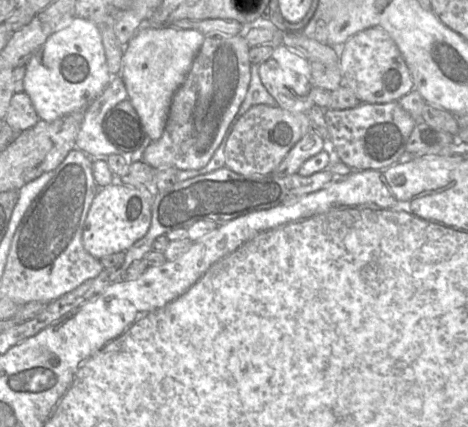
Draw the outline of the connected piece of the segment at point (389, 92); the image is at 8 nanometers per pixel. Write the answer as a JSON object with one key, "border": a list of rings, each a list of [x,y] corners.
{"border":[[[381,27],[356,33],[343,46],[330,46],[339,52],[342,86],[349,87],[361,103],[386,104],[410,93],[413,81],[409,69],[390,35]]]}

